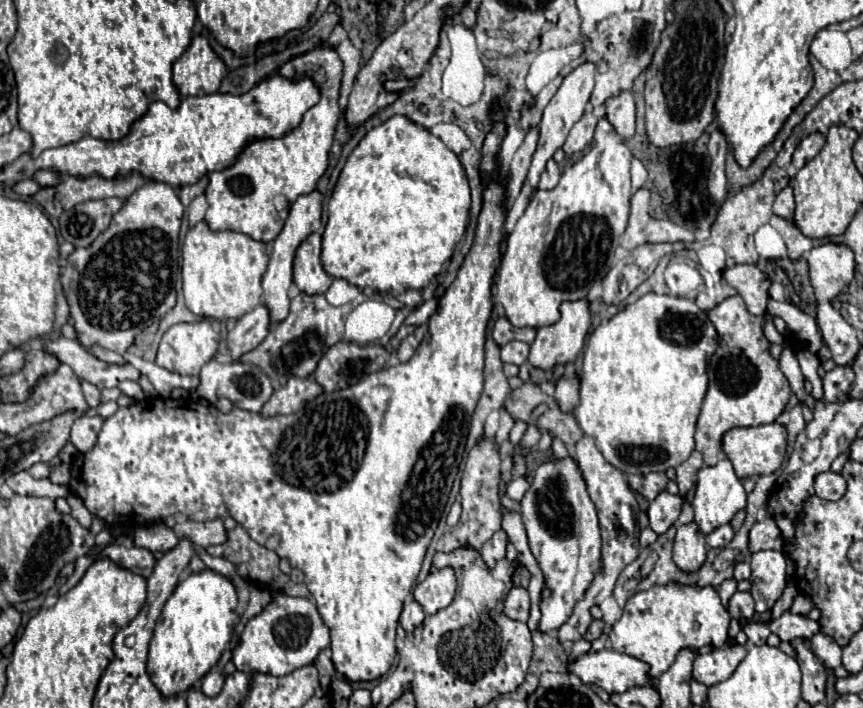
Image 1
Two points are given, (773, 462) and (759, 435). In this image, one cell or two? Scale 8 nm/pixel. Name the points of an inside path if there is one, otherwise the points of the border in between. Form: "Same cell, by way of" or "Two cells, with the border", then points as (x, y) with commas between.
Same cell, by way of (769, 448)

